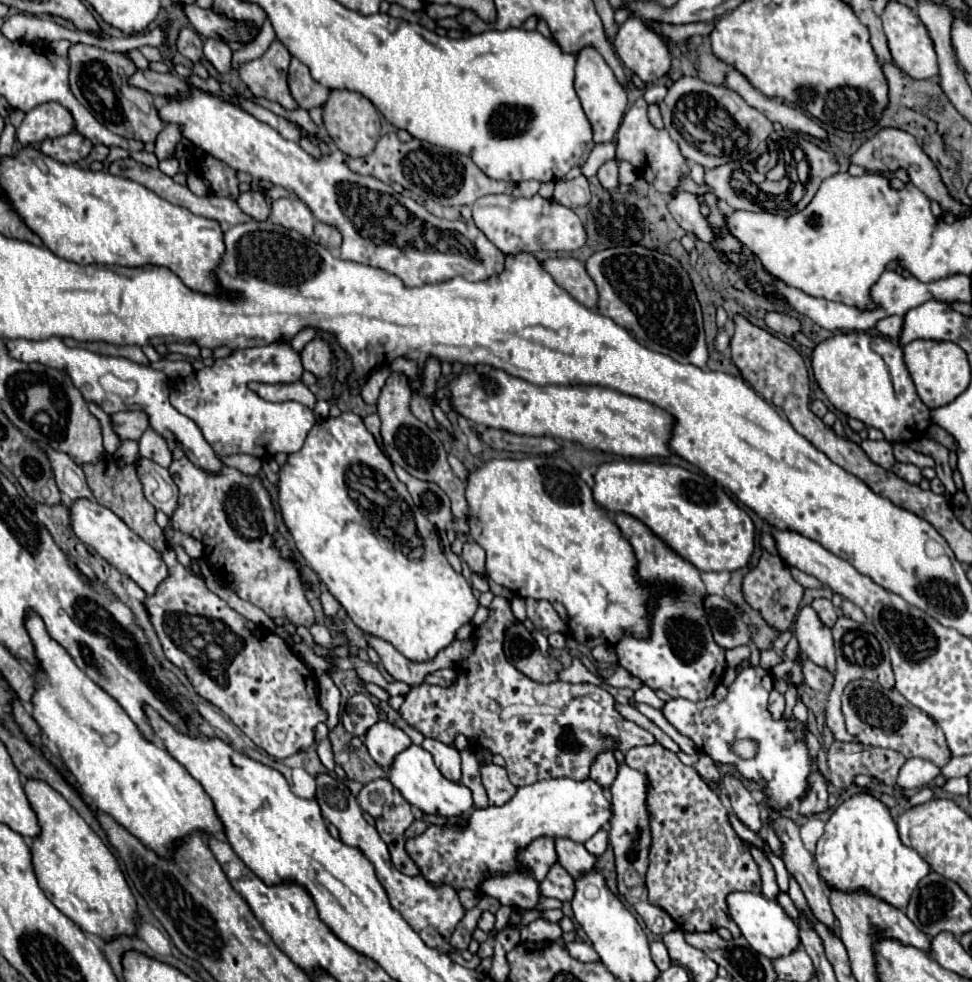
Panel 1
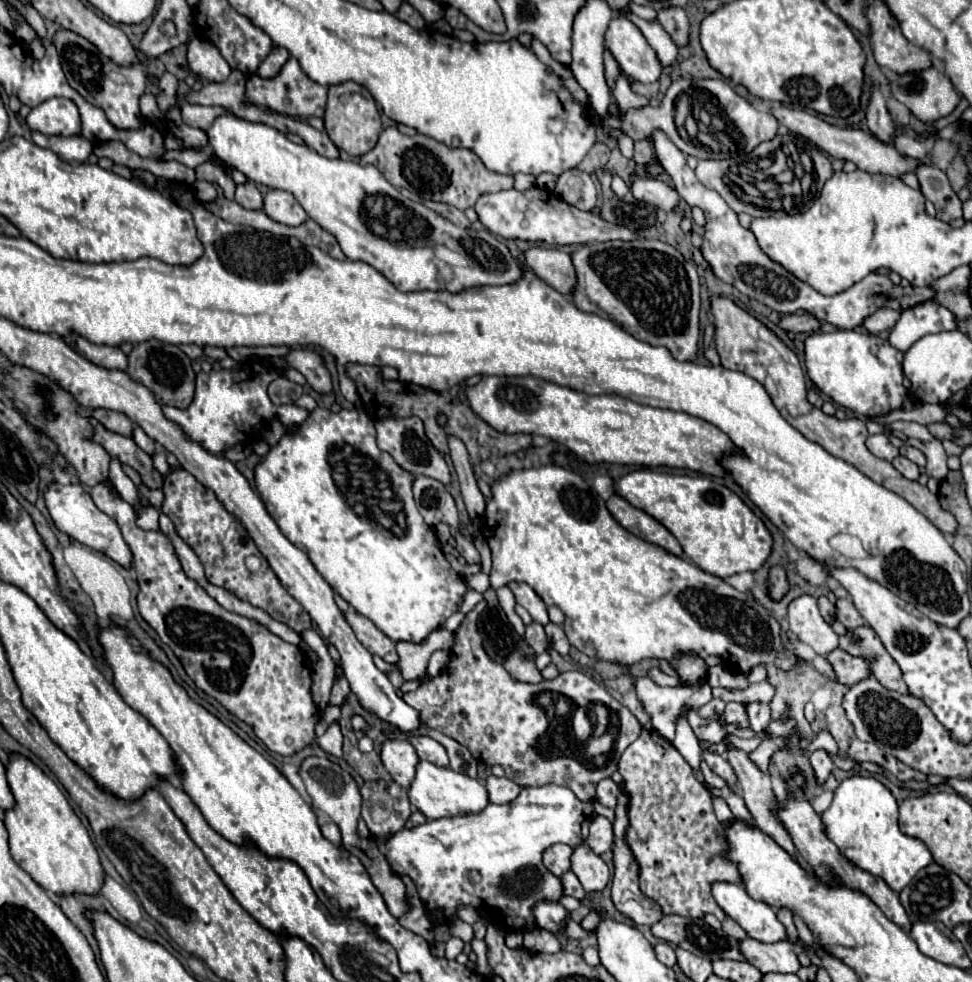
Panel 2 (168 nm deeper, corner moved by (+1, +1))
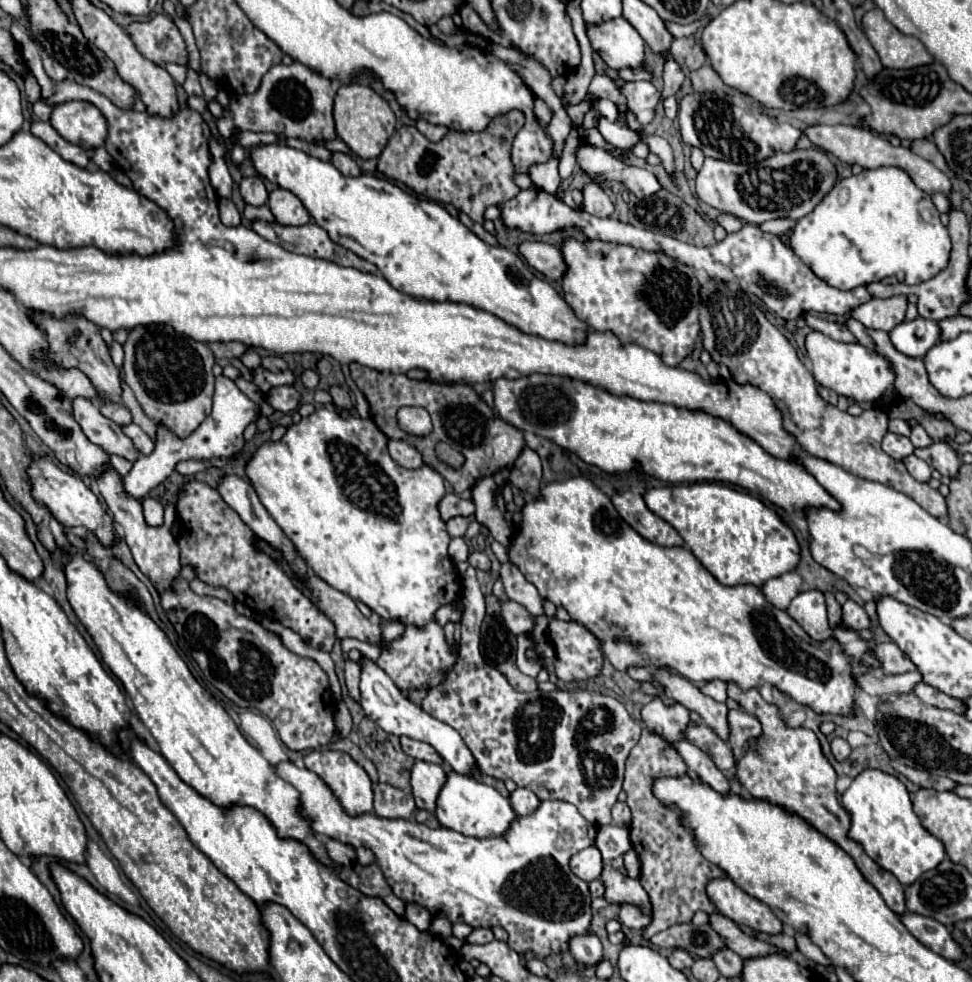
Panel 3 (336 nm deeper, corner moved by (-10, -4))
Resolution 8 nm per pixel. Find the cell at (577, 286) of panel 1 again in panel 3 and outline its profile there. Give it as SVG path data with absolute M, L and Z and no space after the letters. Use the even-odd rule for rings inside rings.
M522 243L520 253L538 273L542 273L550 281L560 281L566 275L566 261L558 247L548 243Z

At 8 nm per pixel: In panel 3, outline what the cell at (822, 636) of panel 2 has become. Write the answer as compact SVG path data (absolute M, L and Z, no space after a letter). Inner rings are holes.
M820 591L798 593L792 599L788 613L790 617L794 617L794 621L798 621L798 625L802 625L802 629L806 629L806 633L814 641L826 641L834 637L832 627L828 623L824 593Z

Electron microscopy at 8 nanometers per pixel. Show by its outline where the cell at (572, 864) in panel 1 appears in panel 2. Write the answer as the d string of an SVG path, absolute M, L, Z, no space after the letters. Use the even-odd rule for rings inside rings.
M587 844L577 846L571 858L573 872L581 880L585 892L601 892L609 884L609 868Z

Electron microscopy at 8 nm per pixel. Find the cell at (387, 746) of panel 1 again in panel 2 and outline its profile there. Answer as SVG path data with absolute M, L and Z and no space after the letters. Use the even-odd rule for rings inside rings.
M387 740L381 748L381 760L387 772L391 774L391 778L401 788L407 790L415 778L417 764L419 764L419 756L415 748L407 744L407 740Z

